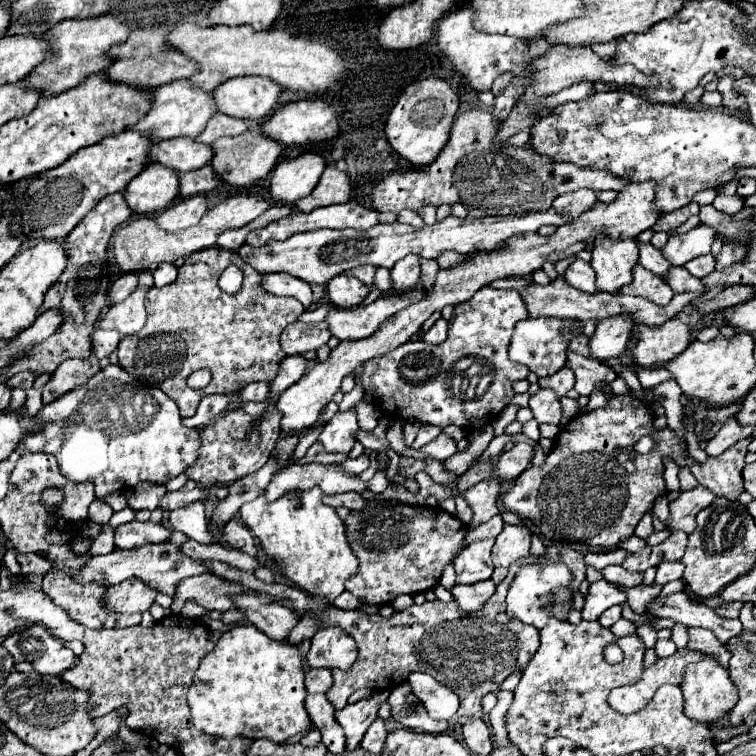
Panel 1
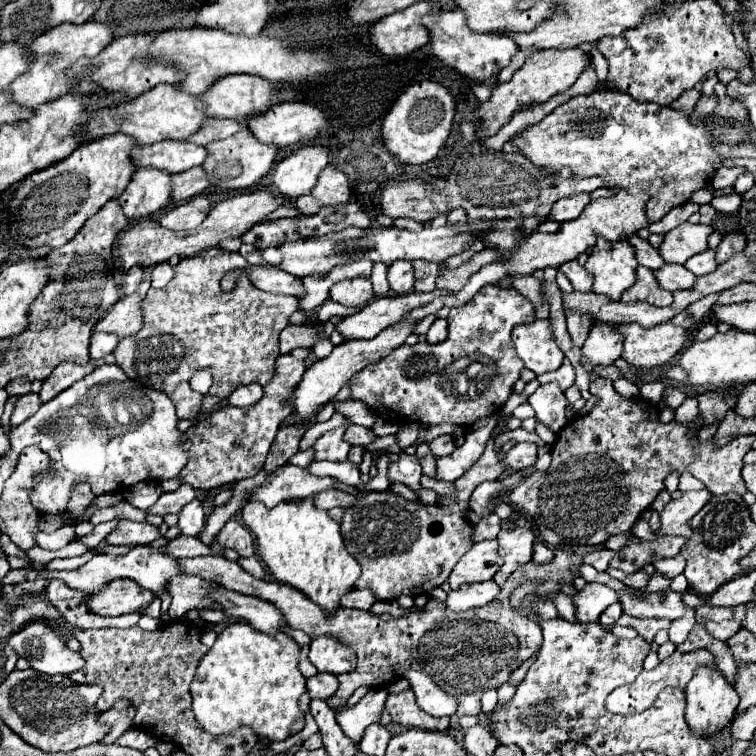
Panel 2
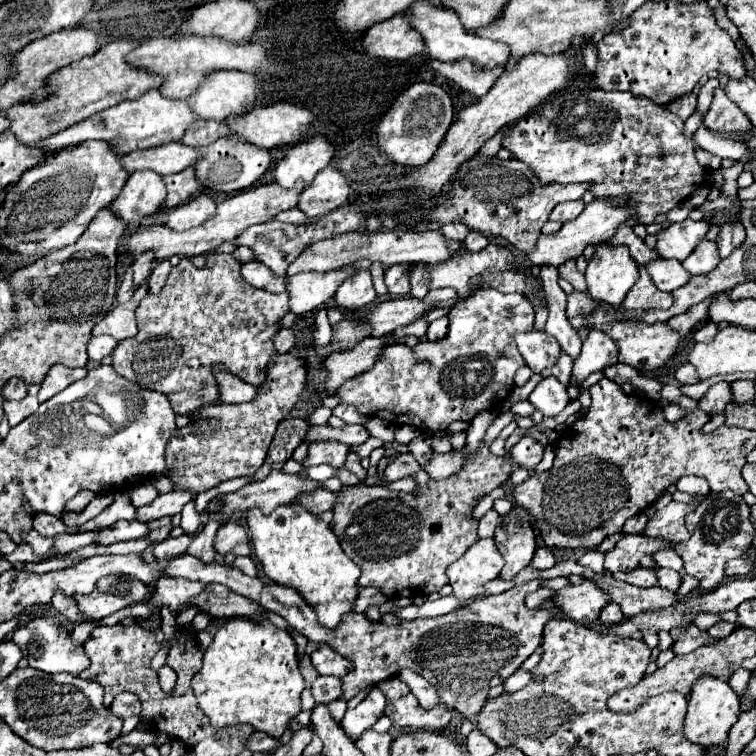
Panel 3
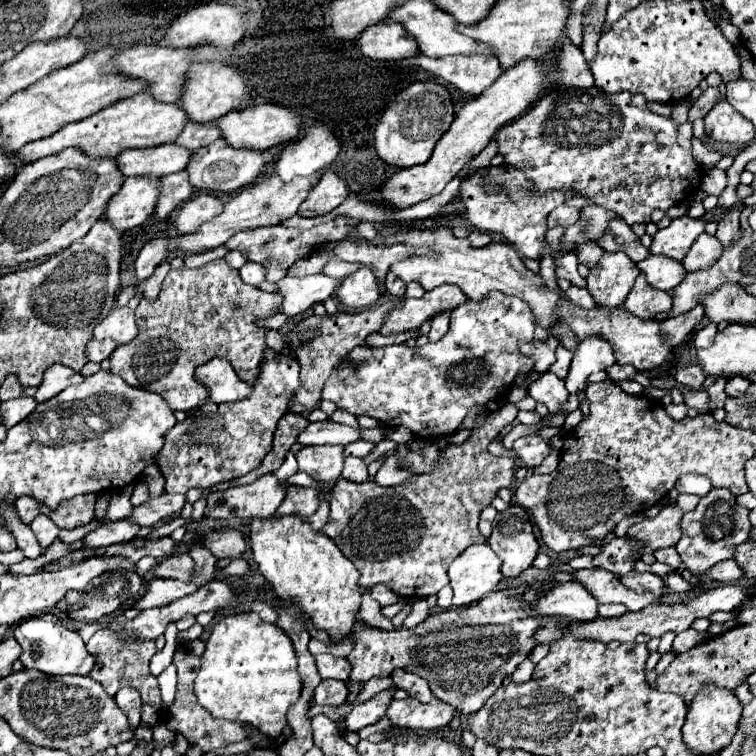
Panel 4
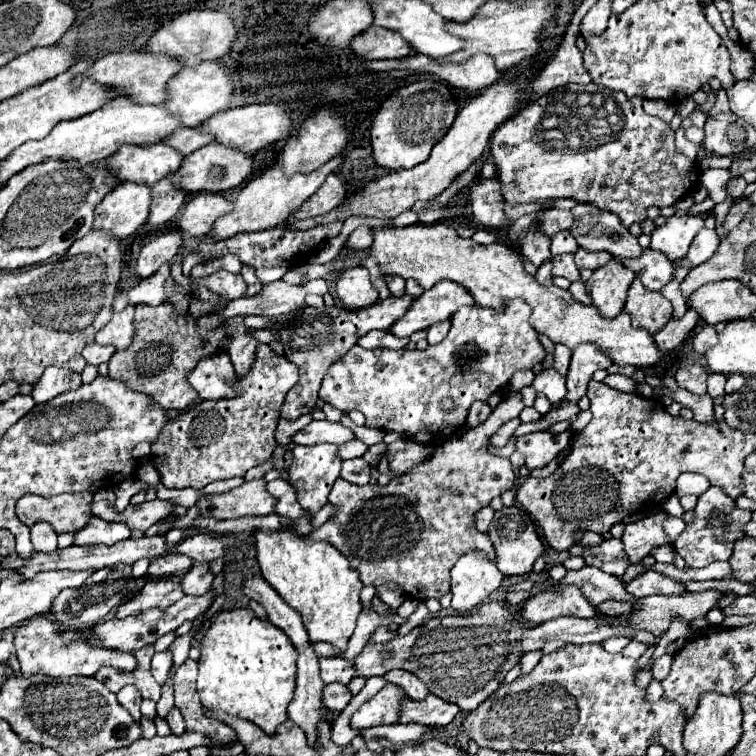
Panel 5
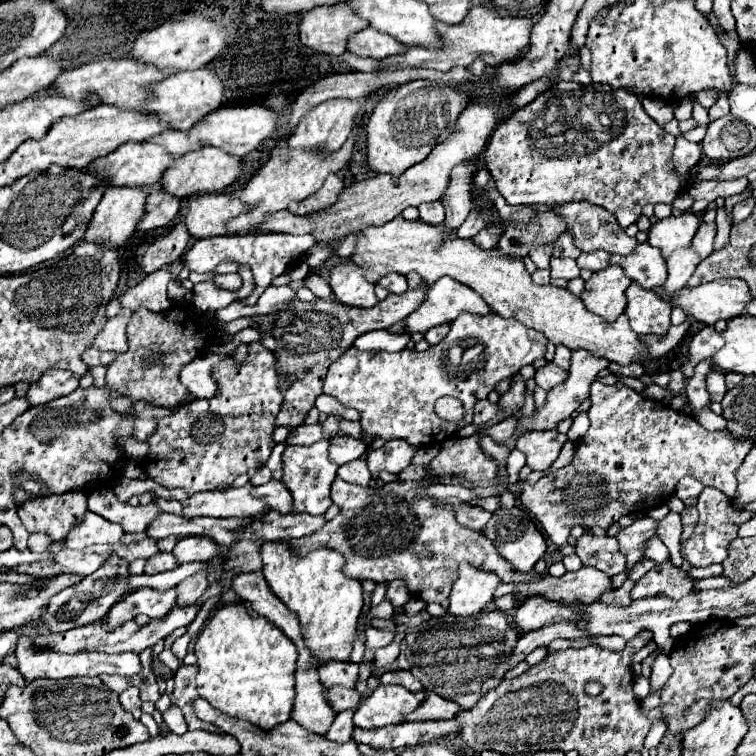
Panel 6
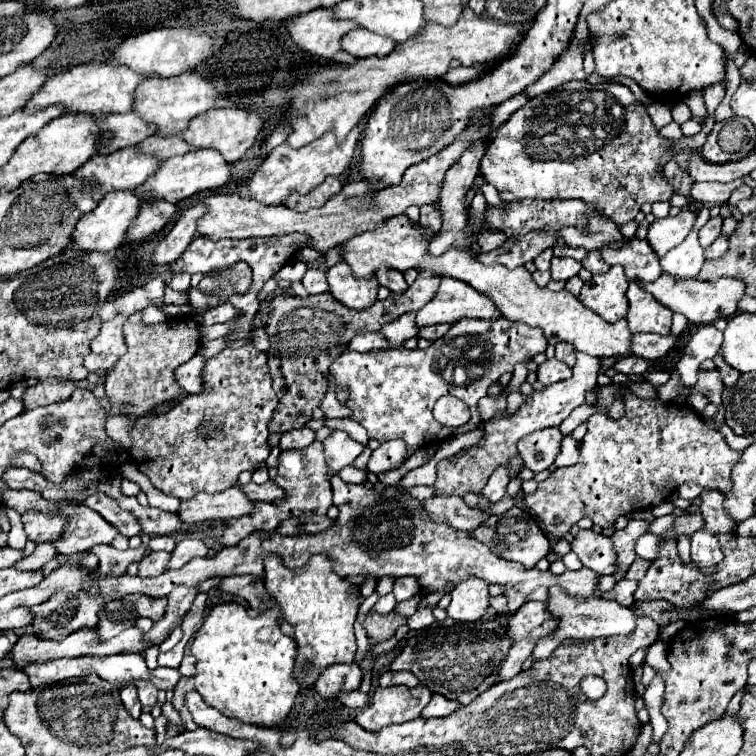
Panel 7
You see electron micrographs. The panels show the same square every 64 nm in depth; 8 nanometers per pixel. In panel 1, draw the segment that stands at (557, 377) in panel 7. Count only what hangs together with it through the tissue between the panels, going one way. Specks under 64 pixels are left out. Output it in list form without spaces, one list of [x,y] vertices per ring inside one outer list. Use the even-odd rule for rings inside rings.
[[[540,388],[536,396],[530,396],[530,410],[538,424],[560,424],[560,400],[550,390]]]

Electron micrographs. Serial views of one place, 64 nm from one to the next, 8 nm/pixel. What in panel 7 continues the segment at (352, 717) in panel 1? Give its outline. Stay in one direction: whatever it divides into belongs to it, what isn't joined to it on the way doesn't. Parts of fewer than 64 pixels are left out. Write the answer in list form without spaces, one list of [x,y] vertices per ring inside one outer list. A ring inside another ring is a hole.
[[[422,684],[414,690],[406,686],[378,686],[370,696],[370,702],[356,712],[354,722],[358,722],[364,730],[380,730],[390,724],[414,720],[430,702],[430,696],[432,692]]]

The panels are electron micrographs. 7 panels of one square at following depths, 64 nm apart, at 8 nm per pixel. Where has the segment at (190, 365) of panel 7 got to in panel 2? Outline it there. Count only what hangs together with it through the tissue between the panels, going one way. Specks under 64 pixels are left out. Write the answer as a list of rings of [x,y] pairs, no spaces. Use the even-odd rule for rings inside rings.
[[[248,384],[248,386],[240,386],[240,388],[236,388],[230,396],[228,396],[228,402],[232,404],[232,406],[252,406],[252,404],[258,404],[260,402],[260,398],[262,398],[262,394],[264,394],[264,390],[262,390],[262,386],[260,384]]]

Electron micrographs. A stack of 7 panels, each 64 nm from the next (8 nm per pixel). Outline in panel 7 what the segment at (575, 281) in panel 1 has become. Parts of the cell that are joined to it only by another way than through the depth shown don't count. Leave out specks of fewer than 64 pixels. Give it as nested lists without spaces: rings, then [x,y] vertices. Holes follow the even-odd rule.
[[[552,258],[552,280],[568,280],[578,274],[580,262],[574,258]]]

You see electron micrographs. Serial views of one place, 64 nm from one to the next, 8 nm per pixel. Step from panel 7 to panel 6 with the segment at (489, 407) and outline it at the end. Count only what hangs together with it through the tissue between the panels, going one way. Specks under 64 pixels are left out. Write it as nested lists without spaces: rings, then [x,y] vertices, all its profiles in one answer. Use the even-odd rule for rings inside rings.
[[[480,400],[480,402],[476,402],[472,424],[474,424],[474,426],[482,426],[482,424],[486,424],[488,420],[492,420],[492,418],[496,416],[496,410],[498,410],[498,404],[490,404],[488,400]]]

